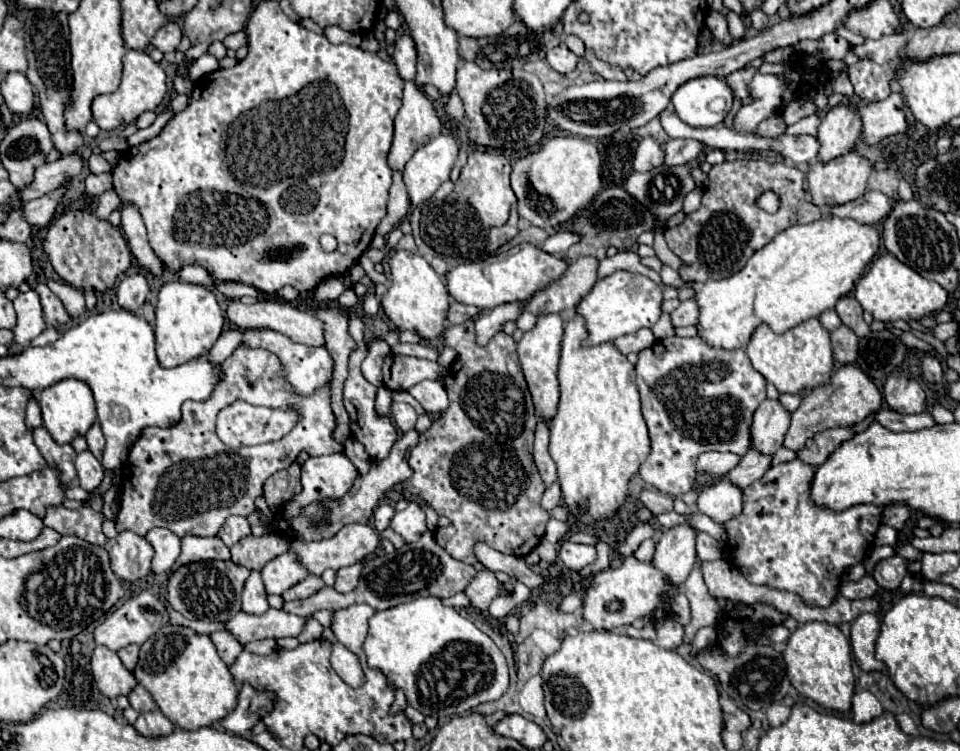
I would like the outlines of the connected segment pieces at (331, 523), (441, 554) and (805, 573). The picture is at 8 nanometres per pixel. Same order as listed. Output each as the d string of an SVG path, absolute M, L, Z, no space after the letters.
M408 430L400 440L394 442L390 454L384 460L372 462L370 472L364 474L364 476L358 476L354 480L352 488L340 500L332 500L332 498L328 500L326 498L326 500L318 500L318 502L312 502L306 508L302 508L300 514L290 520L290 528L294 532L294 538L300 540L300 542L316 542L316 540L322 540L322 538L332 538L346 524L354 524L354 522L368 524L370 518L372 518L374 508L380 502L380 496L384 496L394 484L404 482L404 480L410 478L410 466L406 464L406 460L408 460L410 450L416 444L418 444L418 432Z
M426 532L426 534L422 534L422 538L418 542L406 544L400 550L394 550L392 554L376 556L376 558L364 562L360 582L352 592L340 594L334 588L324 588L322 592L316 592L310 598L284 602L282 610L298 614L298 616L310 616L324 608L340 610L340 608L348 608L352 604L368 604L374 610L388 610L398 604L404 604L404 602L416 600L416 598L424 598L424 596L450 598L456 592L462 592L474 576L476 576L474 566L454 560L444 548L440 548L436 544L434 534Z
M802 460L776 464L762 480L758 480L758 484L744 488L744 510L740 516L728 520L736 522L736 530L732 530L732 526L726 528L730 544L736 544L736 568L746 568L746 580L794 592L808 604L830 606L838 594L844 572L850 566L860 564L872 550L884 508L858 504L834 512L814 504L810 498L814 472L816 466Z

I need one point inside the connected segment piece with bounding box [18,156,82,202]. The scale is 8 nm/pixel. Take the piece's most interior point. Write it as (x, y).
(46, 178)

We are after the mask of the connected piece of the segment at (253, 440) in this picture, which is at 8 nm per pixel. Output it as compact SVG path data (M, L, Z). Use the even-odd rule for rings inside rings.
M237 400L234 404L222 408L218 412L216 420L216 434L218 438L230 446L230 448L242 448L242 446L254 446L270 440L280 440L290 432L290 428L298 422L296 412L282 412L282 410L272 410L272 408L262 408L250 405L242 400Z

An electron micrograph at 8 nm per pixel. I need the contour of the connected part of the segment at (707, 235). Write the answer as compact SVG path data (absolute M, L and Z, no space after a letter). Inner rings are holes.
M734 160L734 162L722 162L718 166L712 166L710 170L710 184L704 190L702 206L700 210L688 214L684 222L678 228L668 228L664 232L668 248L688 266L680 270L682 280L686 282L706 282L706 280L722 280L728 276L734 276L740 272L748 258L764 248L778 232L786 230L790 224L808 224L814 220L820 220L820 210L816 204L812 204L804 190L804 172L800 172L794 166L786 166L784 162L766 162L766 160ZM772 190L780 198L780 208L774 214L764 212L760 206L756 206L756 200L766 192Z

